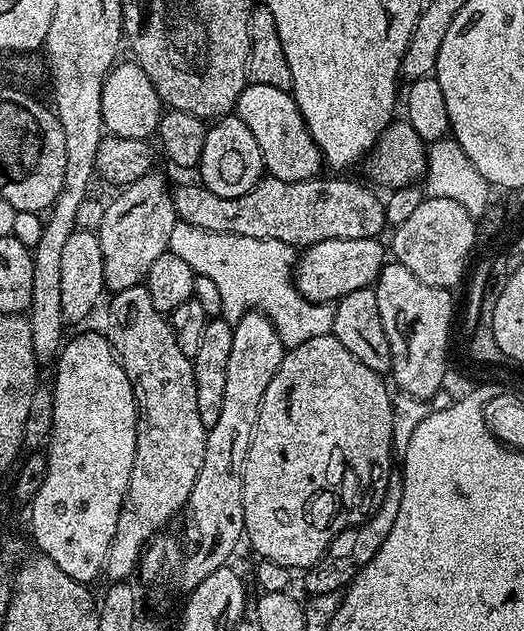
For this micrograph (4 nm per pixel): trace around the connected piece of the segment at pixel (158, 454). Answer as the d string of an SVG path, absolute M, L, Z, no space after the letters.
M145 284L124 288L111 298L114 299L106 310L104 333L134 389L138 435L132 476L120 508L120 520L116 520L116 533L112 535L112 544L108 548L104 574L110 580L126 580L131 577L129 574L133 570L135 573L139 569L142 555L151 545L150 537L185 511L188 496L192 496L192 484L196 484L196 476L200 476L200 464L204 464L208 427L200 420L200 412L196 408L194 363L191 358L184 356L184 352L180 352L180 344L176 344L167 315L152 304L152 296L148 296Z

